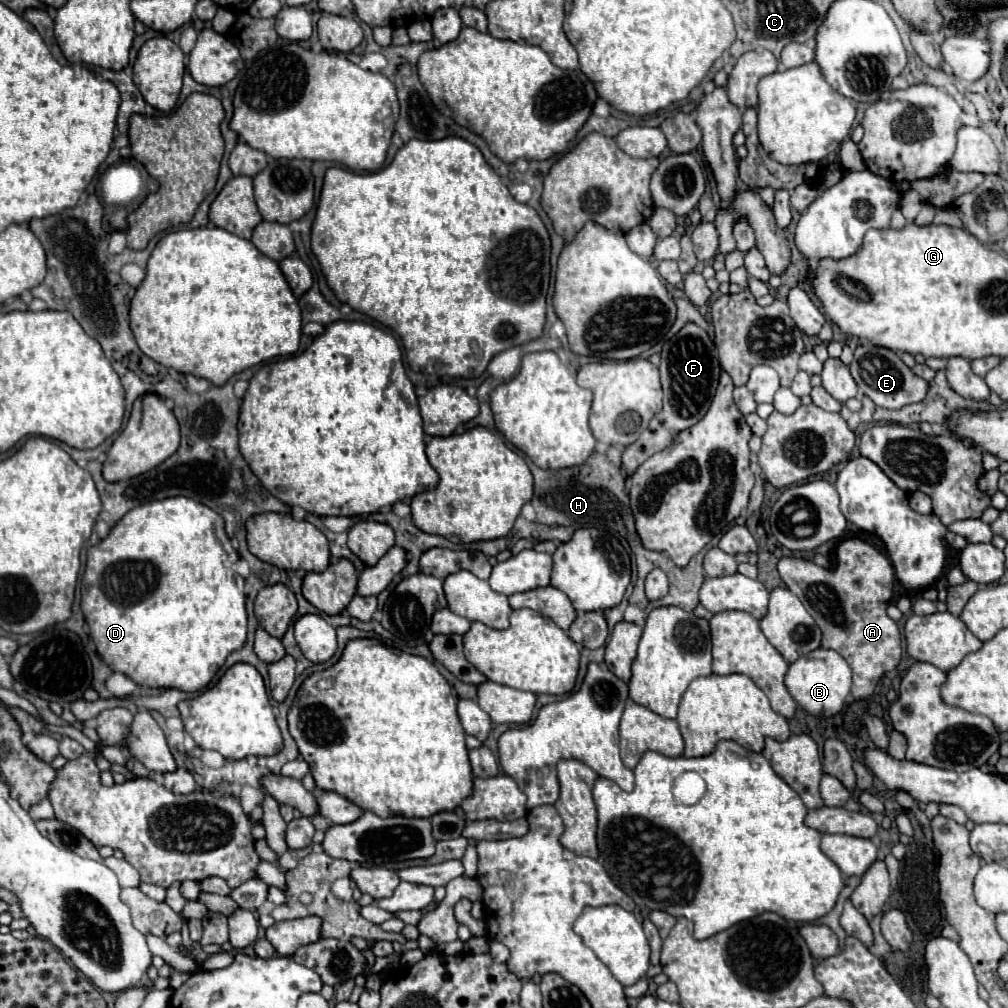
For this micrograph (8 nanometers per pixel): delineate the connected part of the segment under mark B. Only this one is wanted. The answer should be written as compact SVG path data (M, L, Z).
M814 649L812 653L806 653L804 657L798 657L794 663L790 663L788 673L784 677L784 685L794 697L794 701L804 707L810 715L826 713L826 715L836 715L844 707L844 699L850 693L852 685L852 669L840 657L840 653L832 649Z

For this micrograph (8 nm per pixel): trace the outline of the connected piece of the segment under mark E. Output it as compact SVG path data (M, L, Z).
M870 343L858 345L858 349L854 351L854 359L850 363L850 373L852 373L854 381L858 383L860 393L868 395L876 405L886 407L886 409L900 409L904 405L918 403L928 393L928 383L924 379L916 377L912 373L912 369L902 363L898 353L884 349L884 347L870 345Z

